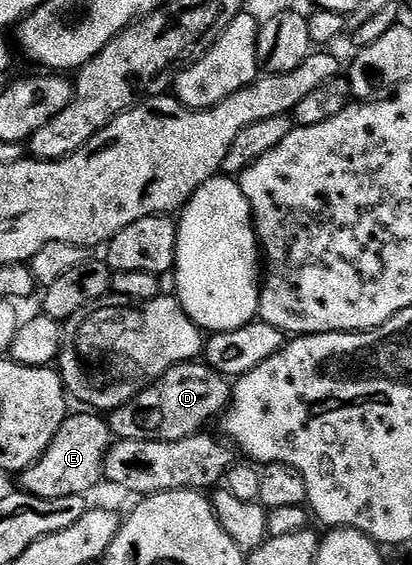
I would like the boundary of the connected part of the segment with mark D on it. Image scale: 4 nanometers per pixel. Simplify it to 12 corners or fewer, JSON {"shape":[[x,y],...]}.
{"shape":[[207,362],[166,370],[113,408],[116,440],[178,442],[231,403]]}

